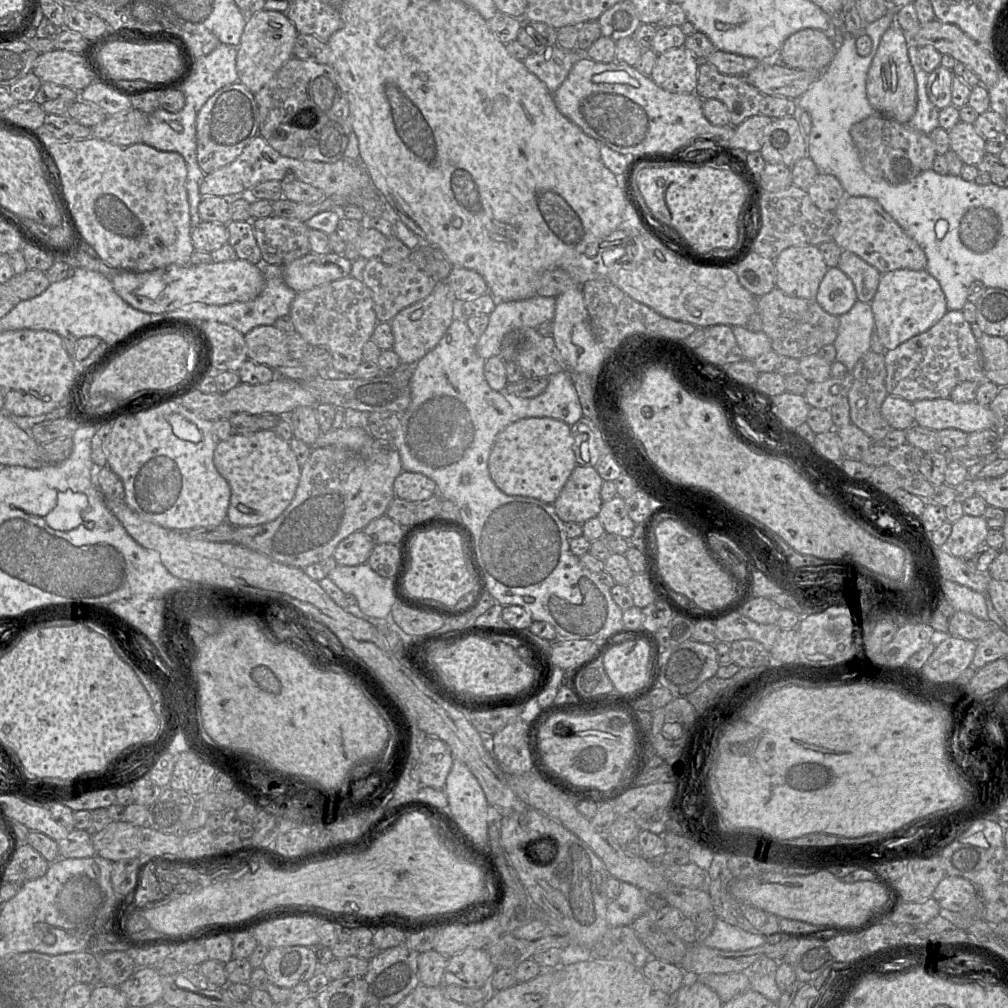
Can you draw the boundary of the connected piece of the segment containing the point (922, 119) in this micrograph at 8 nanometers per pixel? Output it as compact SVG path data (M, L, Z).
M910 44L908 48L908 56L913 67L917 87L917 106L916 112L912 119L907 123L916 130L929 135L939 126L939 110L930 101L927 91L928 73L920 66L918 60L918 46Z

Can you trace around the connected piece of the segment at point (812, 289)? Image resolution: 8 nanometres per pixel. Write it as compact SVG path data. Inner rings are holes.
M816 245L784 249L775 259L775 285L786 295L815 299L827 265Z

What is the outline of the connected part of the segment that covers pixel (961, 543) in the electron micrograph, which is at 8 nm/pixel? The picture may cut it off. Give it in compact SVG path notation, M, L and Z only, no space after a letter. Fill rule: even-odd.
M964 514L952 524L945 547L953 556L965 558L985 543L988 531L983 516Z

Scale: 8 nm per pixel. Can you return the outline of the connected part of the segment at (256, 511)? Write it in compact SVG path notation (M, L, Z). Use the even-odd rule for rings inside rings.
M273 429L235 434L219 441L213 461L231 489L226 521L234 527L254 526L275 520L295 496L301 466L289 441L279 437Z

